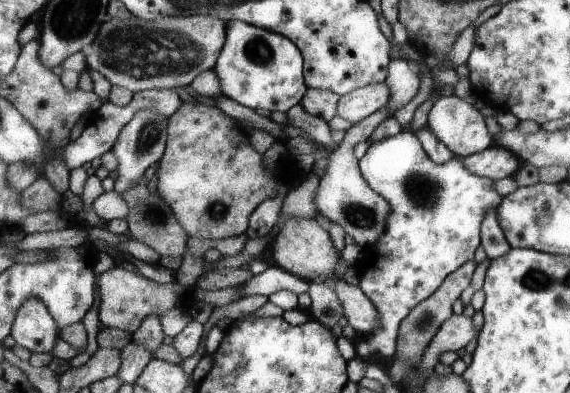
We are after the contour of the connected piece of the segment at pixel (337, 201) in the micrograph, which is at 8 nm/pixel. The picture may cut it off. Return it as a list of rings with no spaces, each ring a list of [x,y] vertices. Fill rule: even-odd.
[[[389,106],[381,108],[376,114],[369,116],[359,124],[355,124],[351,130],[346,132],[344,139],[338,144],[339,148],[335,154],[331,154],[329,166],[327,166],[327,176],[321,178],[319,190],[317,190],[317,208],[321,215],[329,222],[338,223],[354,240],[355,244],[361,248],[374,245],[379,242],[383,232],[387,230],[387,222],[391,218],[391,204],[380,196],[363,177],[359,160],[355,156],[355,146],[363,140],[369,140],[371,134],[377,130],[381,122],[385,122],[391,114]],[[389,112],[389,114],[387,114]]]

